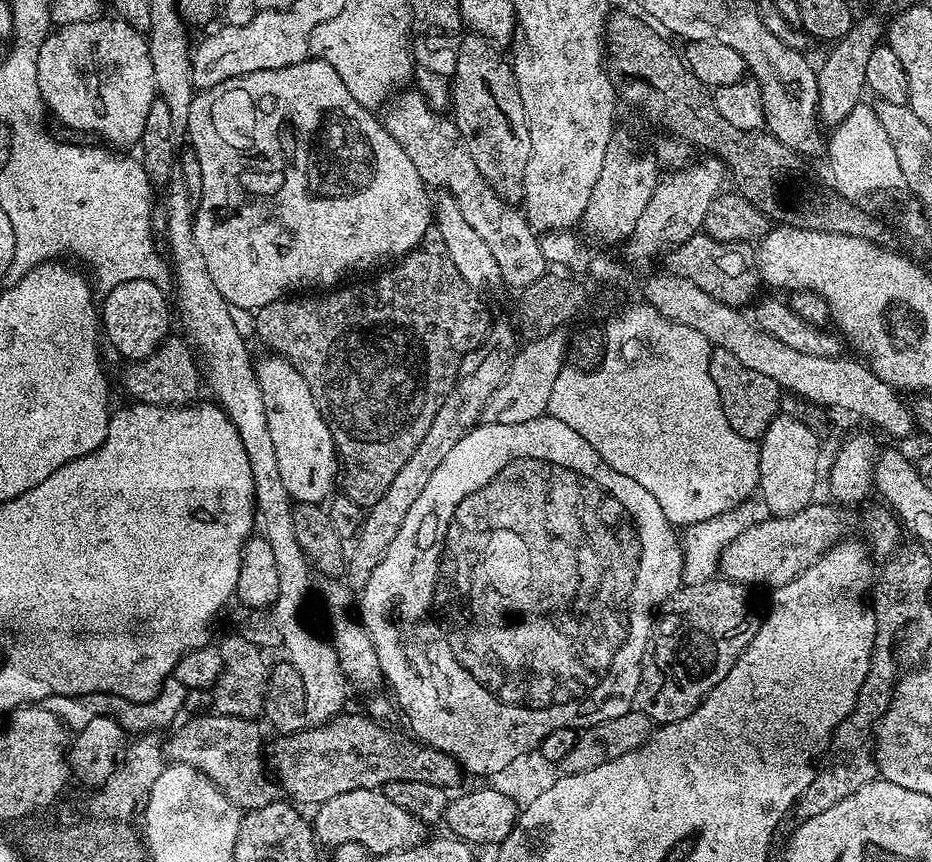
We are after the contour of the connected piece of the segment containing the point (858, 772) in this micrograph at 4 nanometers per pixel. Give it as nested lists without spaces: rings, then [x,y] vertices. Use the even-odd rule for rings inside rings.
[[[880,640],[880,644],[874,644],[874,647],[876,648],[876,660],[870,658],[868,677],[864,679],[858,690],[854,710],[850,710],[850,714],[846,714],[846,718],[838,722],[838,726],[833,730],[832,737],[828,739],[815,765],[810,786],[806,786],[806,790],[794,805],[795,815],[798,814],[797,817],[800,820],[808,820],[814,814],[823,814],[825,810],[830,810],[830,806],[838,806],[842,798],[854,794],[858,786],[877,779],[874,737],[880,720],[884,716],[884,711],[887,710],[884,707],[884,688],[888,688],[888,684],[896,687],[898,679],[892,674],[892,652],[898,654],[900,662],[907,661],[912,654],[908,651],[908,647],[888,648],[884,640]]]

